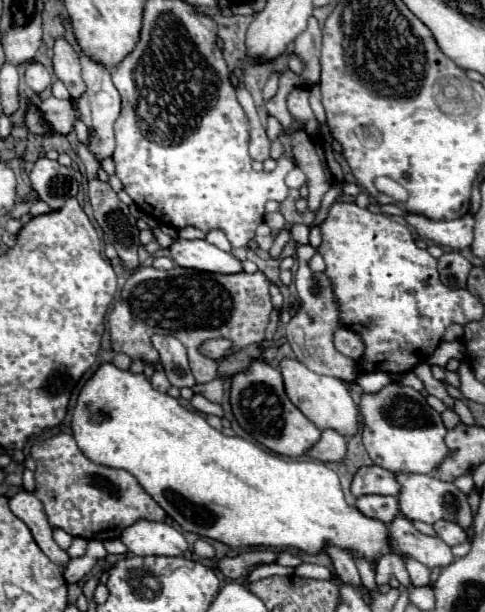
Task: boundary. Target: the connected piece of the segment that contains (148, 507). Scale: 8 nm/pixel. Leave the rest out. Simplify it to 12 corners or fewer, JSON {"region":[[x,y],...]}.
{"region":[[68,433],[38,441],[36,491],[52,529],[118,539],[166,511]]}

